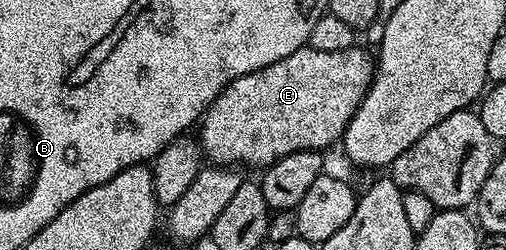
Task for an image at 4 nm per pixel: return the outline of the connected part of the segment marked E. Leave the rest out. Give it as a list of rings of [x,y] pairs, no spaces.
[[[308,47],[271,63],[254,73],[235,79],[209,104],[200,122],[199,140],[206,158],[217,167],[245,165],[274,165],[295,151],[316,149],[325,151],[328,145],[342,140],[357,108],[363,103],[375,76],[375,61],[360,47],[347,51],[315,51]]]

